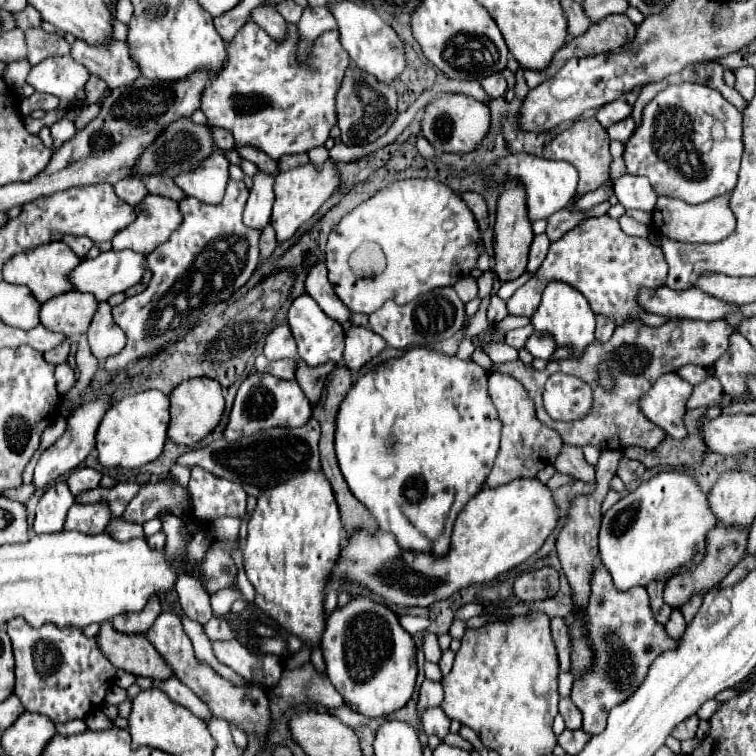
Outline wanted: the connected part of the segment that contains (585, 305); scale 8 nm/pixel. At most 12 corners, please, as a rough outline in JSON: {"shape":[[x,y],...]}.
{"shape":[[547,284],[531,324],[571,348],[593,342],[595,314],[581,292]]}

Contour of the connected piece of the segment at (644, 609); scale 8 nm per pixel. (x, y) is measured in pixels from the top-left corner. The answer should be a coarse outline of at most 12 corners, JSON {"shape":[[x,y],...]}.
{"shape":[[601,564],[587,618],[595,666],[573,686],[583,730],[643,682],[677,642],[647,592],[617,590]]}

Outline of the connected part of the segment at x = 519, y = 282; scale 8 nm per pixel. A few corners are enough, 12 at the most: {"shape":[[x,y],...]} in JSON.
{"shape":[[526,271],[518,278],[502,283],[497,292],[507,301],[533,276]]}

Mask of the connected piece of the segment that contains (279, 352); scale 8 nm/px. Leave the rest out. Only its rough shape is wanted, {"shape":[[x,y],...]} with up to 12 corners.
{"shape":[[287,324],[277,326],[265,340],[269,360],[297,358],[297,346]]}

